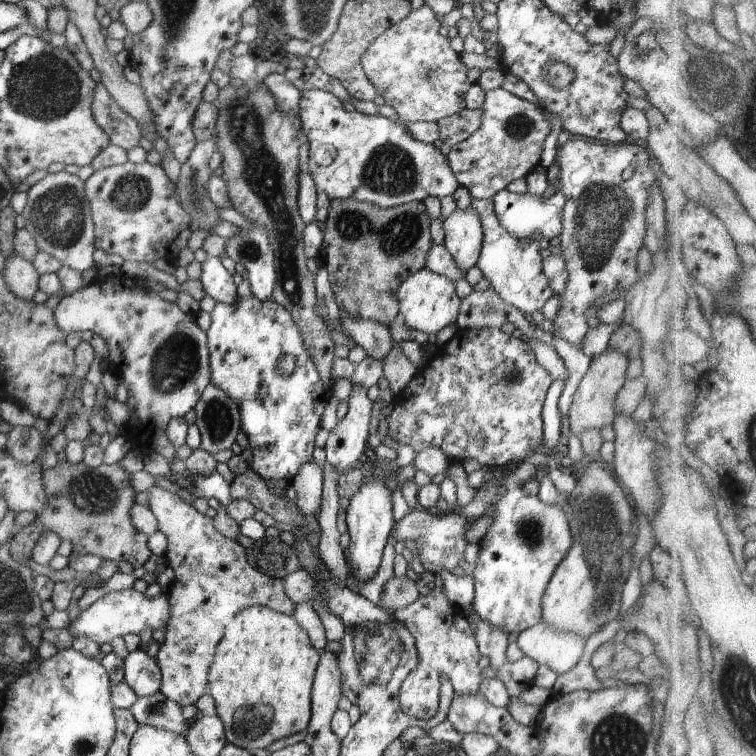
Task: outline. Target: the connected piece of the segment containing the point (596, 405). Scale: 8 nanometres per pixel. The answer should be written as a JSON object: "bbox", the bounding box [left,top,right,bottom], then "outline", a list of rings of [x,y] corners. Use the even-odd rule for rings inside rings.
{"bbox":[568,348,629,437],"outline":[[[606,348],[602,354],[591,359],[591,365],[588,372],[584,374],[576,392],[573,396],[572,404],[570,405],[568,418],[570,421],[569,432],[577,437],[592,428],[601,429],[603,426],[613,424],[614,400],[616,394],[622,385],[626,382],[626,368],[628,368],[629,359],[612,348]]]}

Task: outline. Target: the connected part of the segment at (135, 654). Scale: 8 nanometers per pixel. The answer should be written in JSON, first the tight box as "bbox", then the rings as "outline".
{"bbox":[123,648,161,697],"outline":[[[139,648],[123,658],[123,681],[139,697],[156,694],[161,685],[161,670],[155,658]]]}

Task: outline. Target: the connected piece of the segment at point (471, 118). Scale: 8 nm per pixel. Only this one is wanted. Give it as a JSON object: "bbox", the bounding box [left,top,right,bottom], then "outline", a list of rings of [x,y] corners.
{"bbox":[437,107,482,147],"outline":[[[465,107],[455,115],[443,118],[437,122],[442,139],[451,147],[466,140],[480,128],[482,113],[482,108],[468,109]]]}

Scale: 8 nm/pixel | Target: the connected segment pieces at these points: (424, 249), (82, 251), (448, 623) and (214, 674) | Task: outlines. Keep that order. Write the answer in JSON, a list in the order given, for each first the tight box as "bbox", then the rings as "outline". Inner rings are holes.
[{"bbox":[322,199,433,327],"outline":[[[334,199],[328,209],[323,230],[322,258],[328,271],[336,304],[352,318],[370,319],[389,327],[399,313],[396,296],[398,287],[412,273],[426,266],[433,240],[430,234],[430,217],[423,202],[407,202],[392,208],[378,208],[354,199]]]},{"bbox":[23,170,95,272],"outline":[[[62,170],[48,173],[42,180],[26,192],[27,202],[23,210],[26,229],[34,237],[37,247],[48,252],[78,272],[84,272],[94,266],[92,253],[95,250],[95,230],[91,206],[84,194],[85,182],[78,175],[71,175]]]},{"bbox":[393,584,483,720],"outline":[[[438,584],[429,594],[419,596],[412,604],[396,610],[393,615],[415,638],[419,658],[418,666],[402,682],[398,694],[398,702],[404,714],[418,720],[430,720],[438,710],[442,676],[448,676],[455,694],[479,692],[483,676],[478,665],[481,658],[478,643],[466,615],[450,605],[442,586]]]},{"bbox":[208,605,320,750],"outline":[[[258,605],[233,616],[224,629],[222,640],[216,645],[208,673],[209,693],[224,724],[227,742],[243,749],[258,750],[268,748],[280,738],[302,732],[311,719],[312,684],[319,656],[320,651],[312,646],[308,633],[293,616]]]}]

